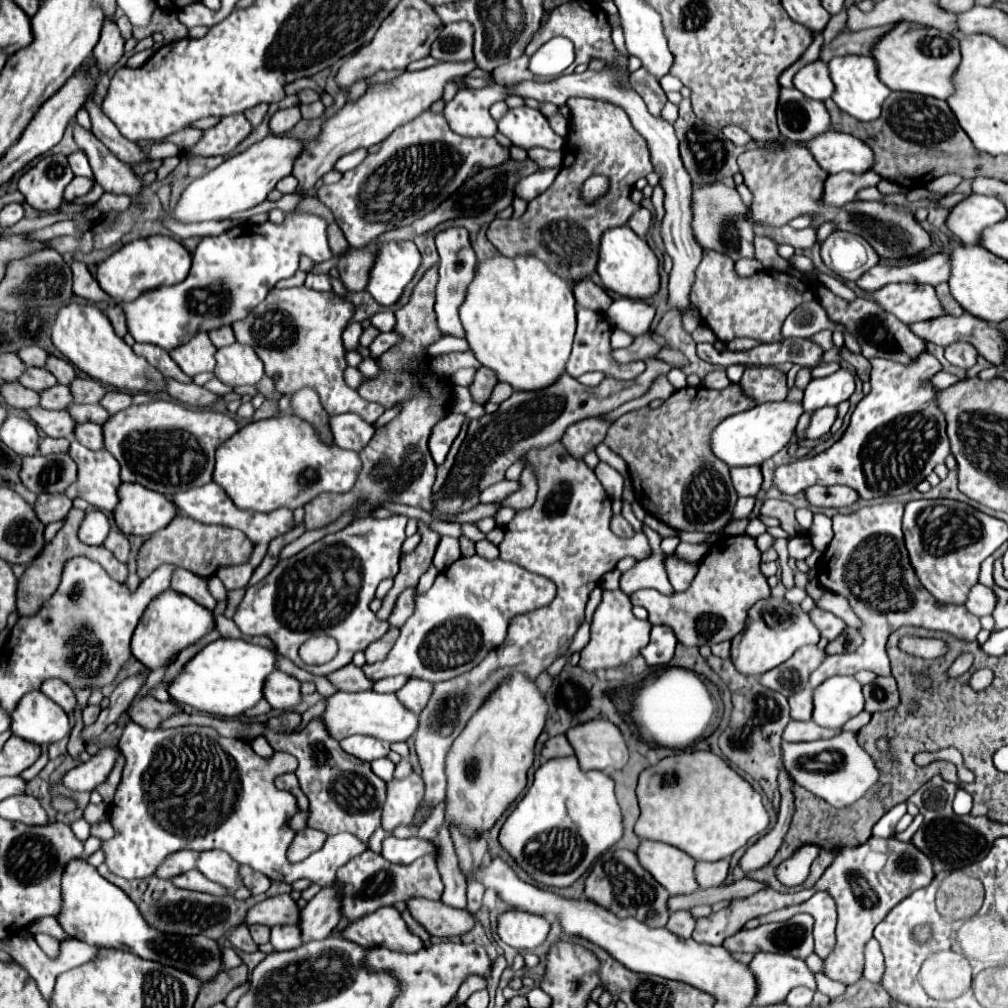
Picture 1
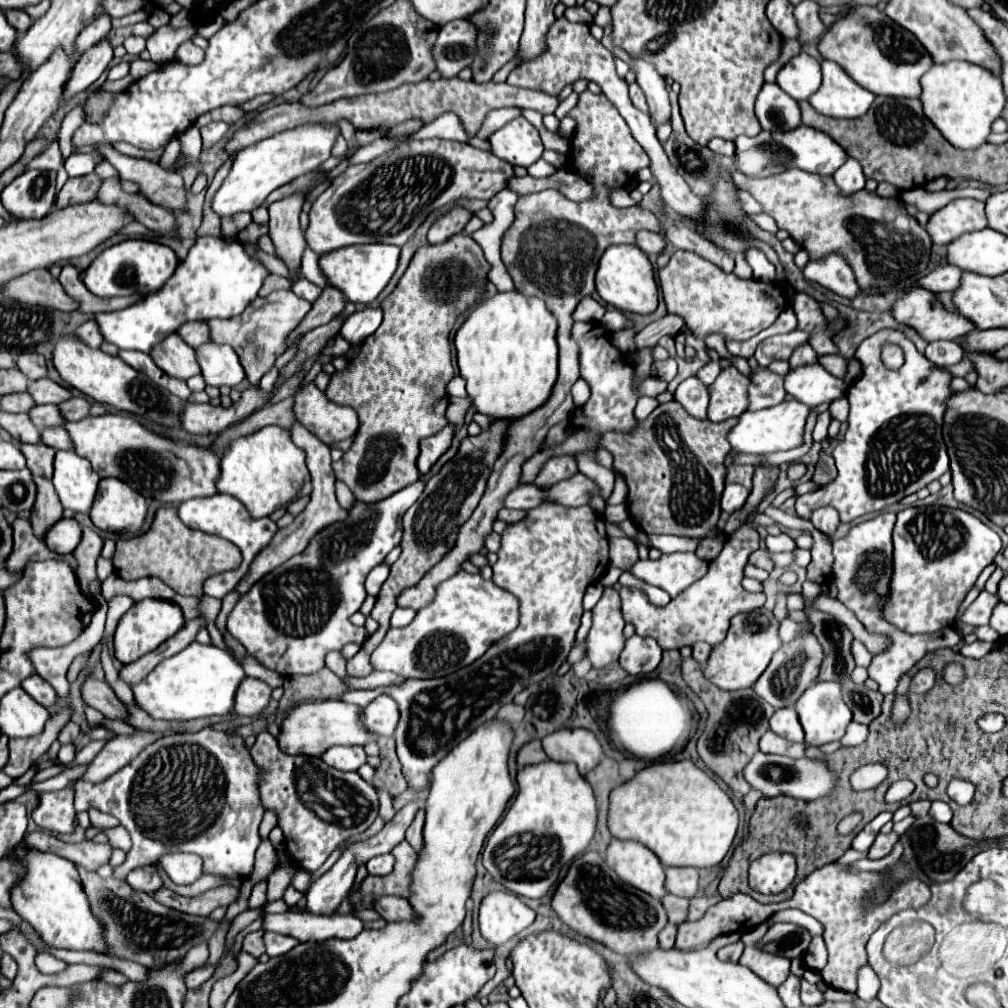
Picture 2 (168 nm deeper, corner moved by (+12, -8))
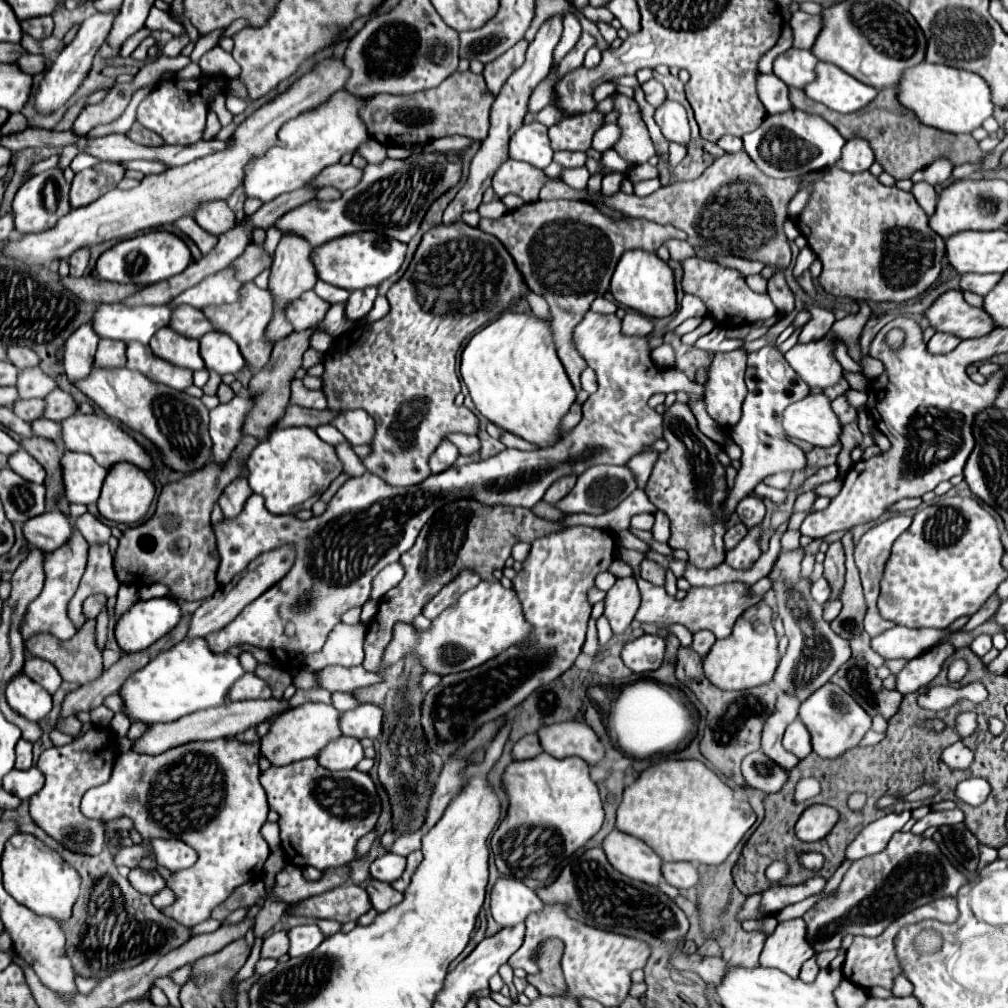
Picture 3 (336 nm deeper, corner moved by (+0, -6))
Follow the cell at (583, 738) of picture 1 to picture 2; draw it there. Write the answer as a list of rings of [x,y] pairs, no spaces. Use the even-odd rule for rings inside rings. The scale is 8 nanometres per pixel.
[[[564,728],[554,734],[548,734],[546,738],[542,738],[542,746],[546,748],[546,754],[552,760],[574,762],[582,776],[594,770],[604,758],[604,750],[596,734],[584,728]]]

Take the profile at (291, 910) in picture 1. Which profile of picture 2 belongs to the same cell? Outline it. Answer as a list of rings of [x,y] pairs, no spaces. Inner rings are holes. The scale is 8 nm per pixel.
[[[288,910],[284,914],[264,914],[264,932],[278,932],[296,938],[298,942],[324,942],[332,938],[354,938],[364,928],[364,922],[354,916],[340,916],[334,918],[314,918],[314,914],[306,914],[300,910]]]

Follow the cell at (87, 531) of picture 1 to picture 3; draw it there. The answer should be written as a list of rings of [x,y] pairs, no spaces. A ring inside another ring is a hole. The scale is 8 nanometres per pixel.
[[[48,510],[42,516],[30,518],[22,526],[26,542],[42,552],[52,552],[54,548],[60,548],[70,538],[72,530],[72,520],[60,510]]]

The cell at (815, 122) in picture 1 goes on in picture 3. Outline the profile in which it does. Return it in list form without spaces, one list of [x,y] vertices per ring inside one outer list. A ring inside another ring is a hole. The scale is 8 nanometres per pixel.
[[[758,74],[756,76],[756,90],[758,98],[762,100],[768,114],[780,114],[792,108],[788,100],[788,86],[778,80],[774,74]]]

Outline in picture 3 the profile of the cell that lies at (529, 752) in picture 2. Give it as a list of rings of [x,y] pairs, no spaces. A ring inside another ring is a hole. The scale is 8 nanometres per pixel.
[[[526,734],[526,736],[522,736],[522,738],[514,744],[514,748],[512,748],[512,756],[514,756],[516,760],[534,758],[534,756],[538,756],[540,752],[542,752],[542,746],[540,746],[536,734]]]

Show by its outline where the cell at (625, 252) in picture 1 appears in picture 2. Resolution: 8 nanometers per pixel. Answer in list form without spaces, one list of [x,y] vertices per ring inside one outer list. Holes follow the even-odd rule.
[[[616,244],[606,248],[596,270],[596,290],[606,304],[622,312],[650,314],[658,306],[658,286],[654,282],[652,264],[636,244]]]

